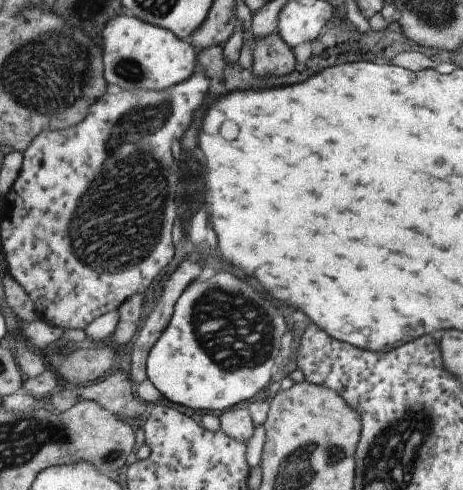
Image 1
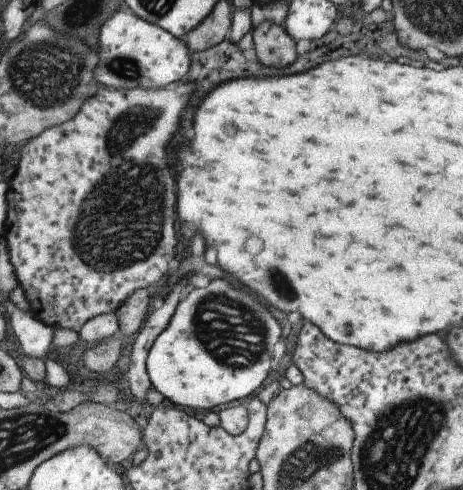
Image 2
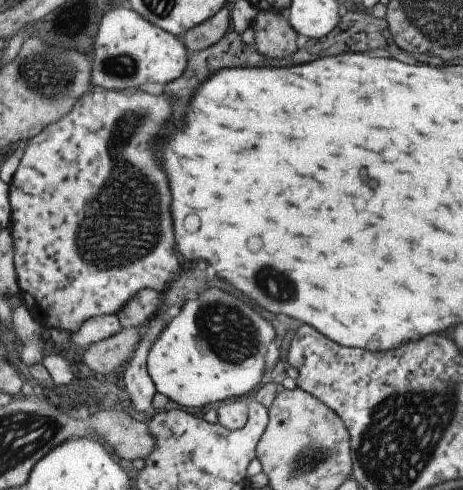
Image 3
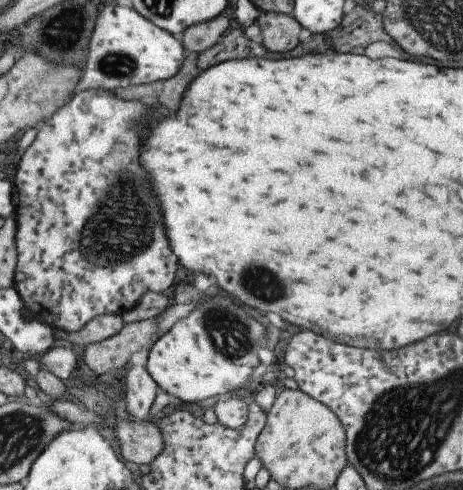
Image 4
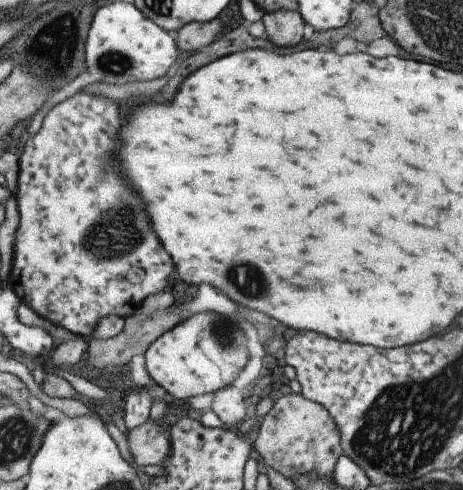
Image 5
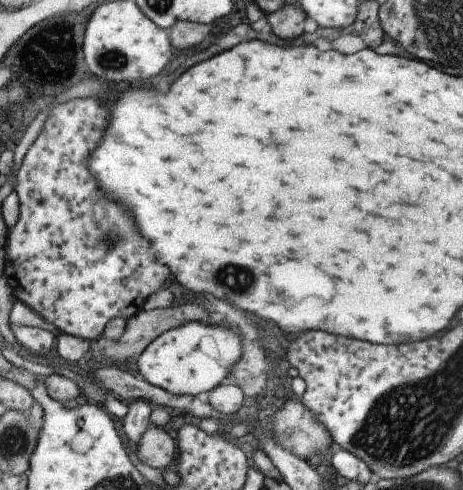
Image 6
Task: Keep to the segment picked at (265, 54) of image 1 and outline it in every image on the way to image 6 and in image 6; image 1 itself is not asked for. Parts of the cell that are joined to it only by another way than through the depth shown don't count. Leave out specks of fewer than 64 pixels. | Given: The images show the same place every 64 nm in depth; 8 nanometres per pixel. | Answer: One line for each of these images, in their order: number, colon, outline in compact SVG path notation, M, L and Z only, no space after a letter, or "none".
2: M263 24L251 34L255 36L255 54L263 68L285 68L297 62L297 42L287 34L285 24Z
3: M259 12L253 30L255 30L255 48L267 58L285 60L299 50L299 32L281 14Z
4: M261 12L259 20L257 20L261 34L263 34L263 46L267 48L267 52L293 52L295 48L301 46L301 32L303 32L303 24L299 24L299 20L295 16L289 14L265 14Z
5: M281 10L273 14L265 14L263 24L267 28L267 36L275 46L291 48L303 42L305 18L301 12L295 10Z
6: M287 6L275 14L267 14L267 22L277 38L295 40L303 36L307 16L309 14L301 6Z

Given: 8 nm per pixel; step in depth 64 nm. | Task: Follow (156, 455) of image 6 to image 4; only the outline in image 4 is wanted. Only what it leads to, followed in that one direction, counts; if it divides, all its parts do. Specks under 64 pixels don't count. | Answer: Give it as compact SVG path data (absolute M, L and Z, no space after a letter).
M119 418L115 422L117 444L121 444L121 452L129 464L147 464L155 462L159 454L165 450L165 438L155 422L137 422L129 418Z

